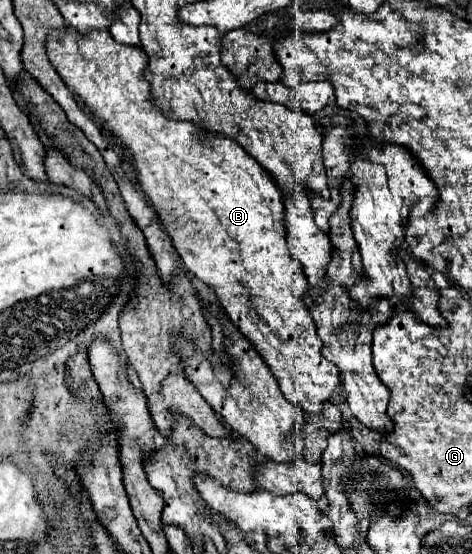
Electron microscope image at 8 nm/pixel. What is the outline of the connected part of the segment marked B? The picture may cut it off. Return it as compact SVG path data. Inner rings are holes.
M75 28L51 32L45 46L53 68L59 72L67 88L83 100L95 122L99 126L103 124L109 134L115 134L131 152L135 178L139 182L137 186L147 194L155 212L163 220L165 232L173 240L185 268L217 292L219 304L243 336L255 344L257 352L279 380L285 396L303 412L321 412L323 402L341 386L339 370L321 354L321 338L317 336L309 308L303 302L309 284L301 262L289 252L283 194L271 180L269 172L233 140L225 136L205 136L197 124L169 120L153 108L149 84L141 76L147 60L143 48L117 44L109 32L89 32L89 36L81 36Z

